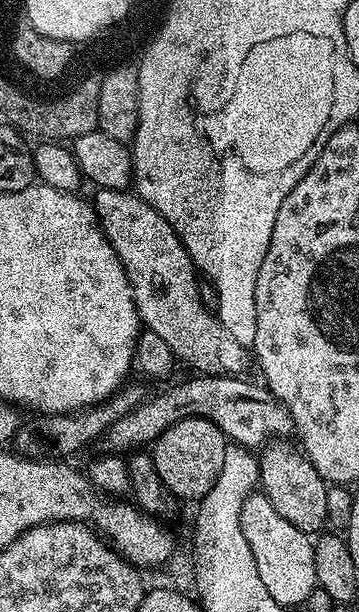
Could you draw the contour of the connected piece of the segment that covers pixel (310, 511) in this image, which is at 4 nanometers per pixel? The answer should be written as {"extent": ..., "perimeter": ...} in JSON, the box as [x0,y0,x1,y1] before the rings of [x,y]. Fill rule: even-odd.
{"extent":[258,438,328,534],"perimeter":[[[286,438],[271,439],[261,449],[258,456],[258,479],[261,491],[265,492],[268,502],[272,502],[274,507],[273,515],[275,517],[279,516],[279,518],[277,517],[279,521],[287,520],[285,523],[289,527],[297,528],[303,534],[309,534],[309,532],[314,531],[314,533],[317,533],[322,530],[317,530],[317,528],[327,527],[328,524],[326,519],[326,511],[328,510],[327,481],[322,479],[322,476],[316,470],[316,466],[312,466],[312,462],[308,459],[305,452],[299,450],[293,443],[290,445],[288,441],[282,439]]]}

